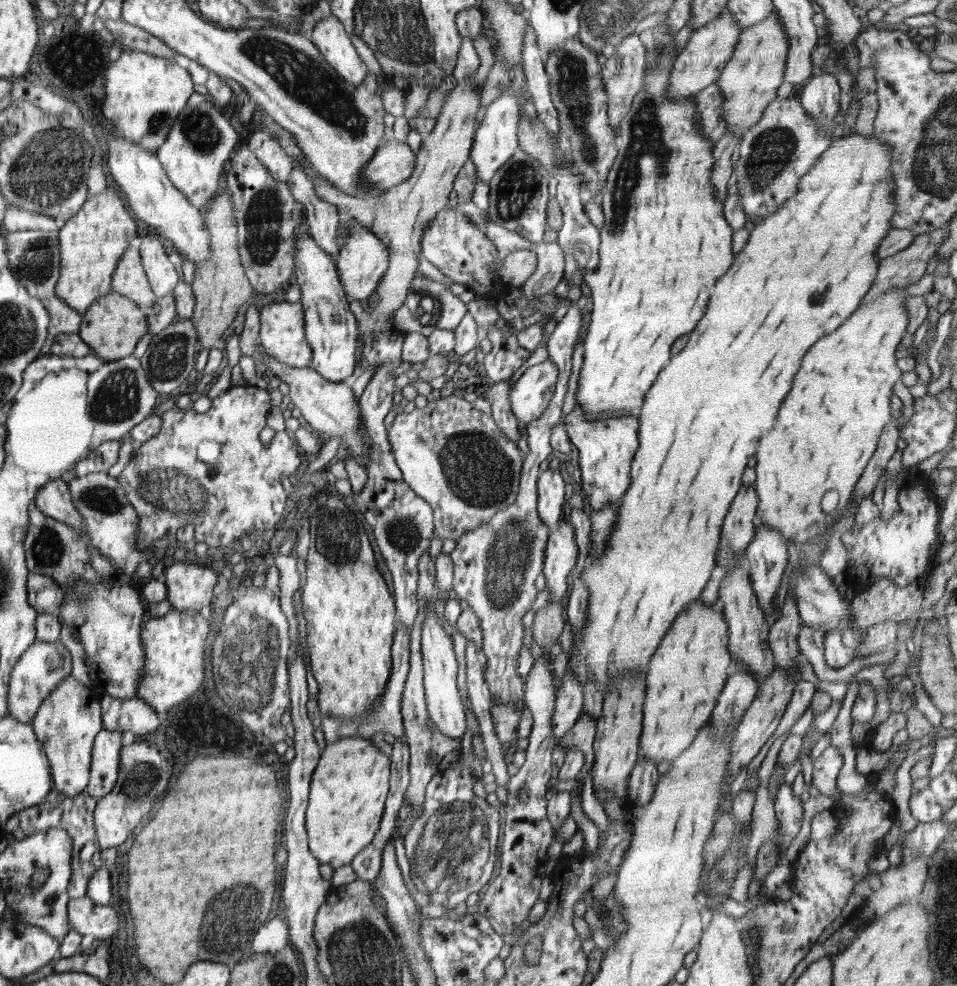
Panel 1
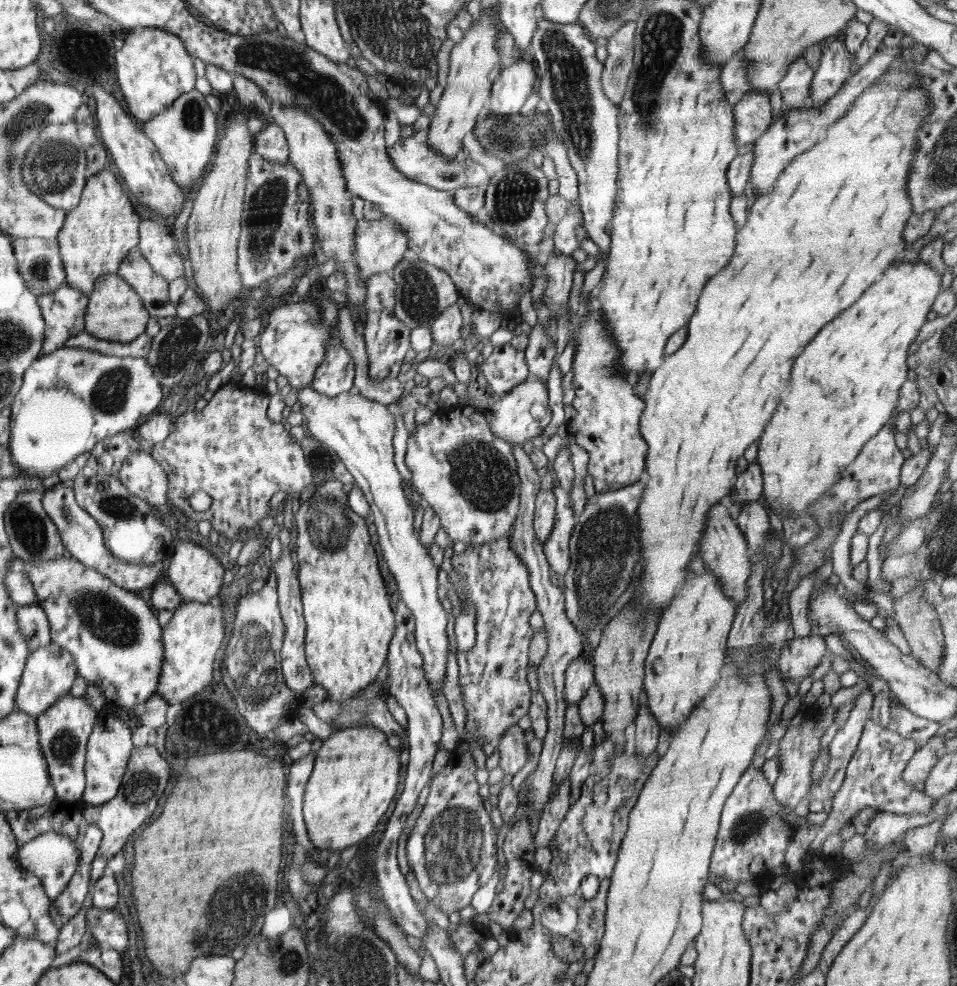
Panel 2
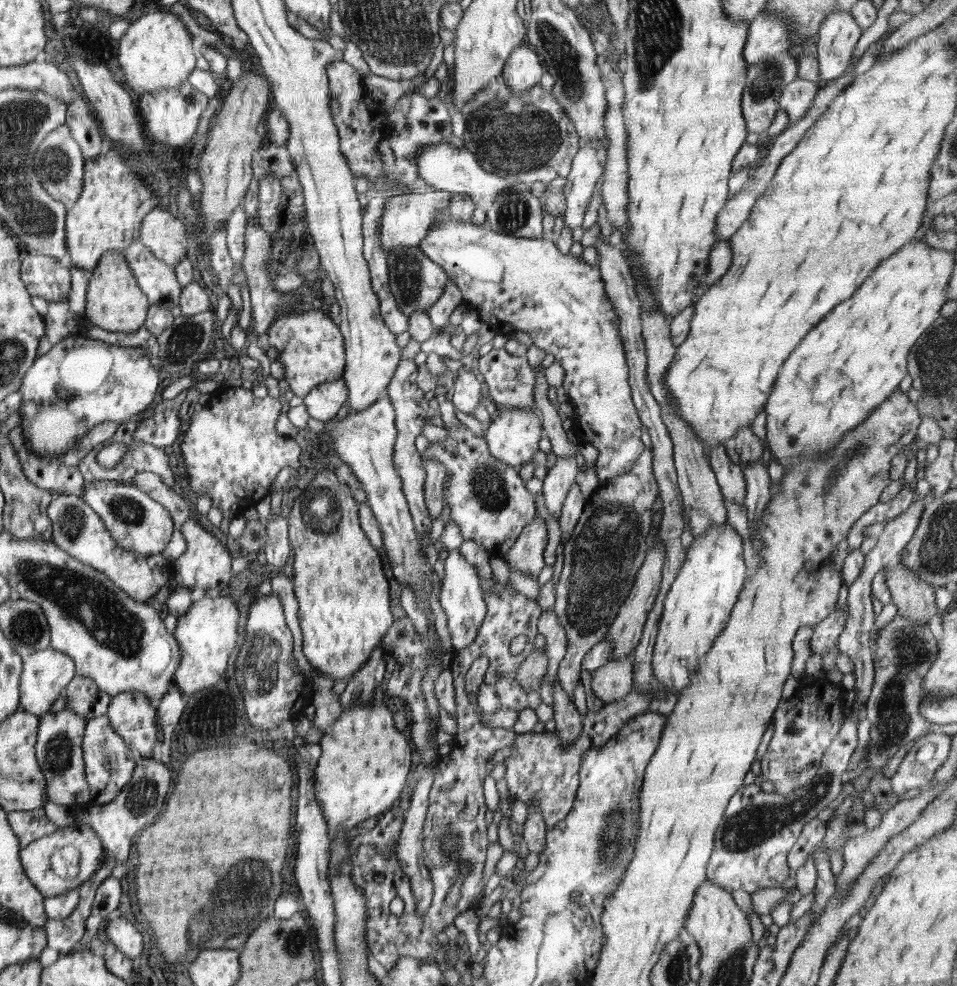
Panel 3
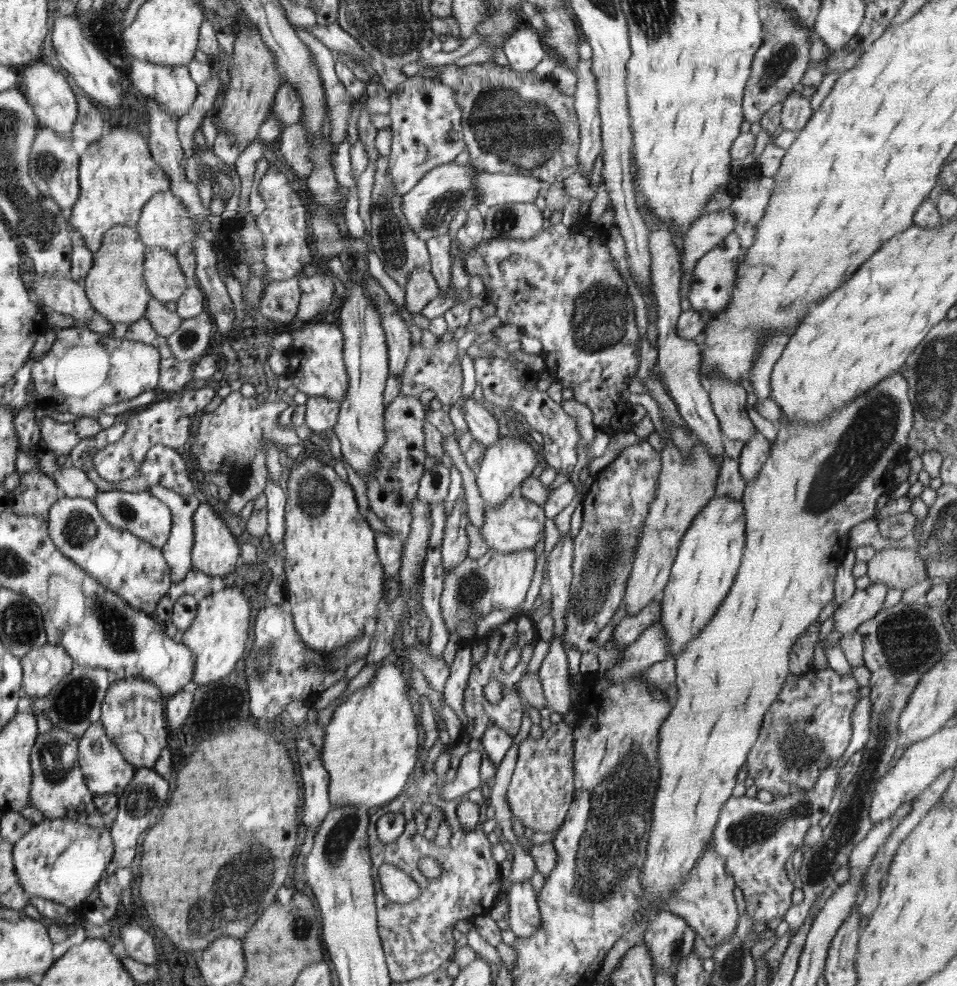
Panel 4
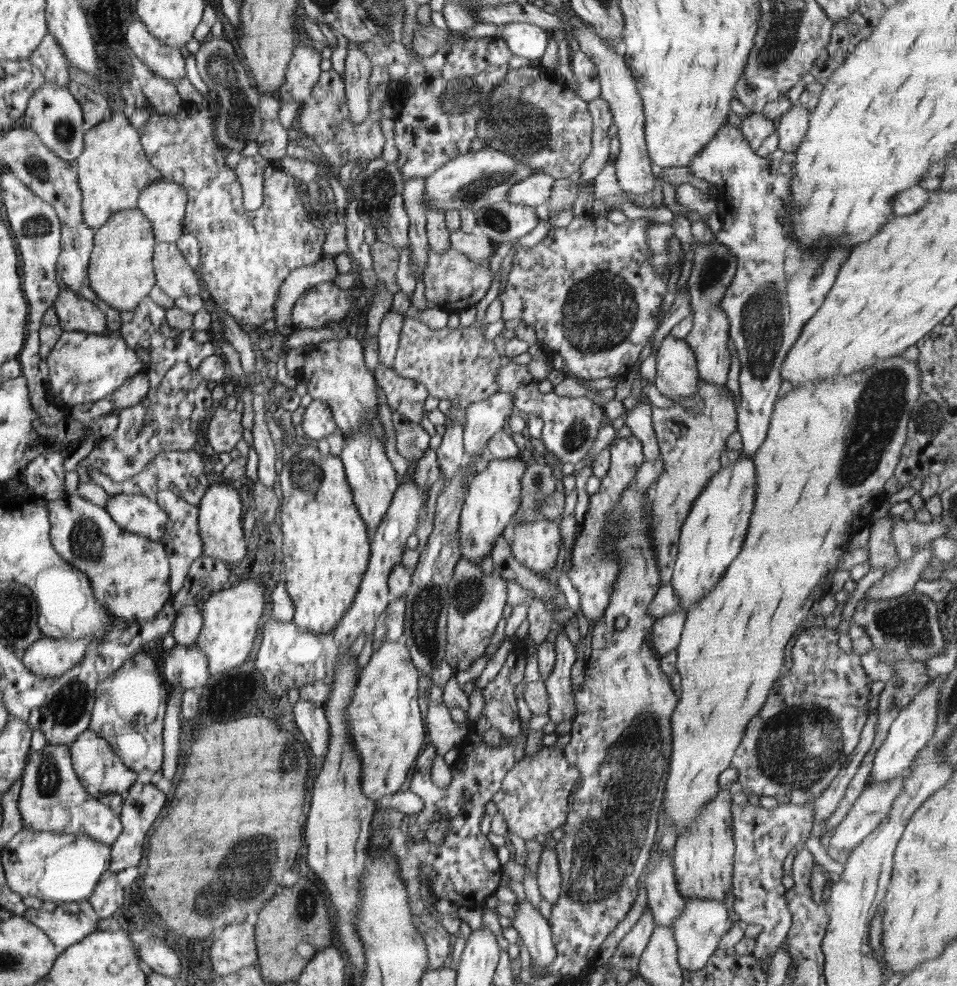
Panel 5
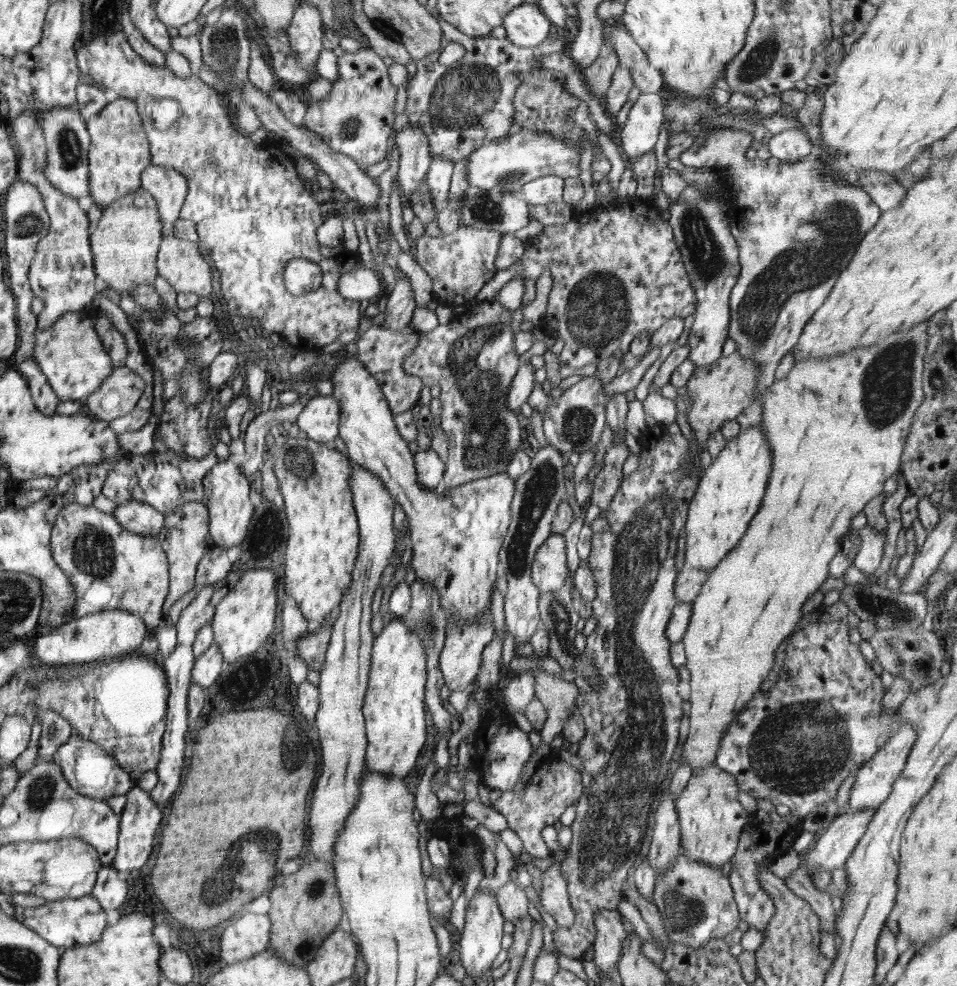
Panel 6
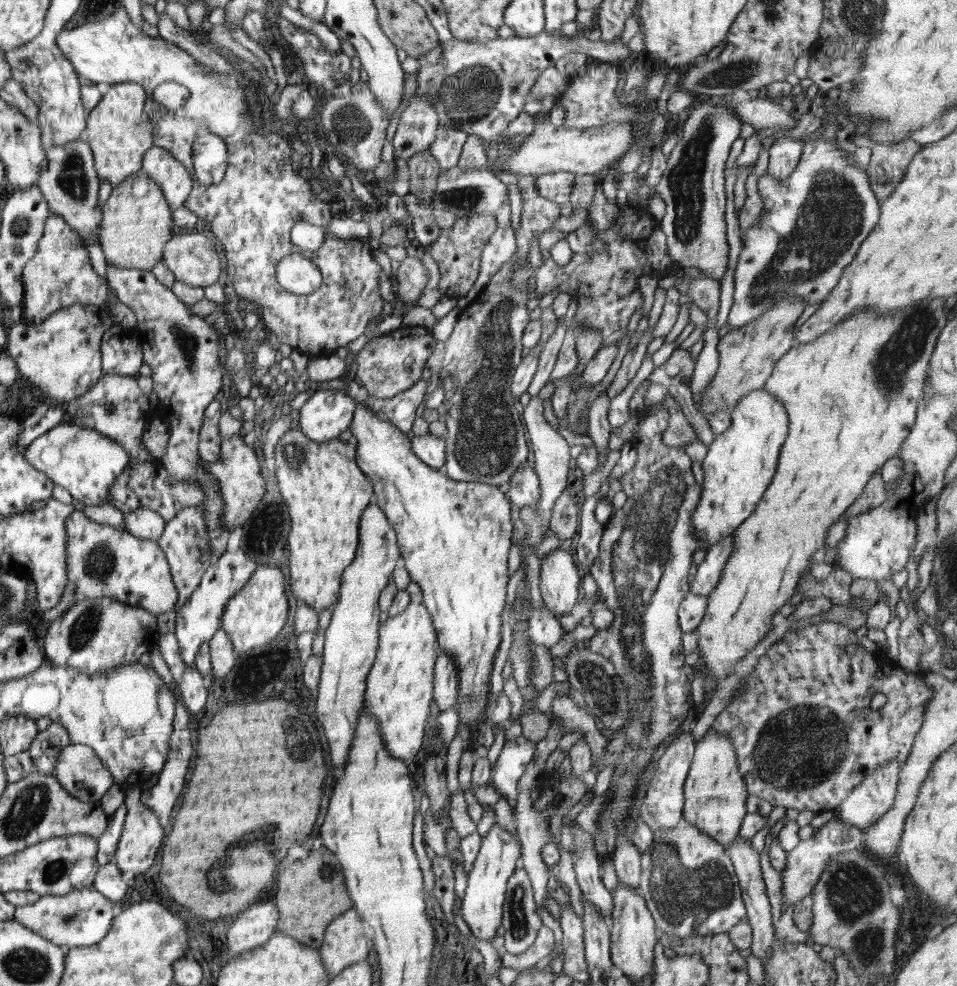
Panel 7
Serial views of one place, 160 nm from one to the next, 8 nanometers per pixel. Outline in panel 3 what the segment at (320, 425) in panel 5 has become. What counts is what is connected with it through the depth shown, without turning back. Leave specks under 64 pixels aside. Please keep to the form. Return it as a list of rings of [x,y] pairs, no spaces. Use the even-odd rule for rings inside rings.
[[[344,374],[338,377],[336,381],[320,384],[312,389],[304,398],[309,417],[316,418],[320,422],[327,422],[335,418],[336,414],[342,408],[348,398],[348,387]]]

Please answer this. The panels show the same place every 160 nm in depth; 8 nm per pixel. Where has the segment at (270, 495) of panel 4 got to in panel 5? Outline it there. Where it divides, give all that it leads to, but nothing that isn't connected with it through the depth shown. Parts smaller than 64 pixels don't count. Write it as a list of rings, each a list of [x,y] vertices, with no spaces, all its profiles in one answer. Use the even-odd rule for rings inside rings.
[[[256,396],[255,407],[254,407],[254,419],[253,419],[254,426],[252,426],[252,438],[254,439],[253,448],[256,451],[257,455],[259,456],[257,474],[259,476],[259,481],[262,482],[262,484],[265,484],[269,489],[273,490],[273,486],[275,484],[274,480],[276,480],[276,476],[278,476],[278,472],[276,472],[276,458],[278,454],[276,453],[274,442],[272,442],[271,434],[268,430],[269,425],[266,424],[266,423],[273,423],[273,422],[266,422],[266,411],[269,411],[269,410],[262,403],[261,397]]]

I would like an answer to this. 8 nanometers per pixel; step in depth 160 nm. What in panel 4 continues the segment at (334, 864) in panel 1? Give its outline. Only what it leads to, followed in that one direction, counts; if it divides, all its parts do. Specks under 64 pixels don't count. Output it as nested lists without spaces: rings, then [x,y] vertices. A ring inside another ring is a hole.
[[[394,658],[386,659],[377,666],[368,684],[353,692],[342,702],[332,715],[330,723],[324,727],[325,741],[323,763],[329,774],[329,797],[332,805],[360,805],[369,809],[372,806],[387,805],[403,793],[408,778],[415,772],[418,762],[418,730],[416,714],[412,709],[405,687],[403,665]]]

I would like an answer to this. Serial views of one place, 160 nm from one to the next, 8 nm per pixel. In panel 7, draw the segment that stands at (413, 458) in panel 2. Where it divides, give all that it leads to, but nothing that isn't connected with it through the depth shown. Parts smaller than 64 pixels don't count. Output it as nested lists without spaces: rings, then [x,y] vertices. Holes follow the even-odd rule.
[[[557,548],[542,560],[540,592],[553,614],[566,614],[577,604],[582,581],[572,555]]]

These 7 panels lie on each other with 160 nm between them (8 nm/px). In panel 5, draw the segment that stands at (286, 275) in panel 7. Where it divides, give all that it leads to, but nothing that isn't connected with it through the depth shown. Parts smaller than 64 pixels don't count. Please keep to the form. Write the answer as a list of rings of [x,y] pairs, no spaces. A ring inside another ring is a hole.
[[[323,255],[318,262],[308,266],[295,268],[282,283],[279,297],[275,304],[275,323],[277,331],[284,336],[290,335],[292,328],[291,310],[294,303],[304,292],[320,283],[334,281],[337,276],[334,257]]]

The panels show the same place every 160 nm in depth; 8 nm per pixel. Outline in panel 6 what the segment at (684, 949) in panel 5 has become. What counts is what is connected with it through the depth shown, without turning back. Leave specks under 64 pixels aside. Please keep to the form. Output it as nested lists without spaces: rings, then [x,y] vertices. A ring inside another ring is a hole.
[[[681,852],[668,870],[658,874],[652,901],[662,916],[669,940],[697,949],[710,939],[723,939],[738,929],[741,918],[733,894],[729,876],[724,876],[722,869],[688,860]]]

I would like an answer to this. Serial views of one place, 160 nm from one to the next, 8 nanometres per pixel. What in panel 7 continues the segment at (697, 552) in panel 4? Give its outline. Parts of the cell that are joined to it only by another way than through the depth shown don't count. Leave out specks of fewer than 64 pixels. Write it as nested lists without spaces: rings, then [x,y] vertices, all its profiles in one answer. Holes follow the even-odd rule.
[[[764,388],[748,392],[748,396],[744,396],[744,400],[740,400],[730,414],[730,428],[716,435],[702,463],[704,485],[700,503],[692,514],[695,535],[698,540],[708,540],[710,546],[722,537],[734,534],[744,519],[752,515],[774,476],[782,445],[788,435],[786,408]]]

